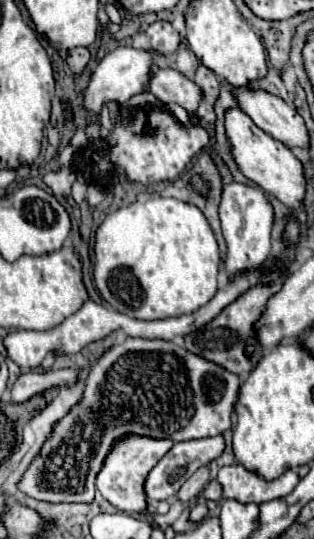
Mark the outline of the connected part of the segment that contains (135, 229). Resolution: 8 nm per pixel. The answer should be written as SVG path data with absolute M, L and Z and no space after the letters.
M155 196L119 208L95 234L95 286L117 312L139 320L191 314L217 292L219 248L205 214L187 202Z

